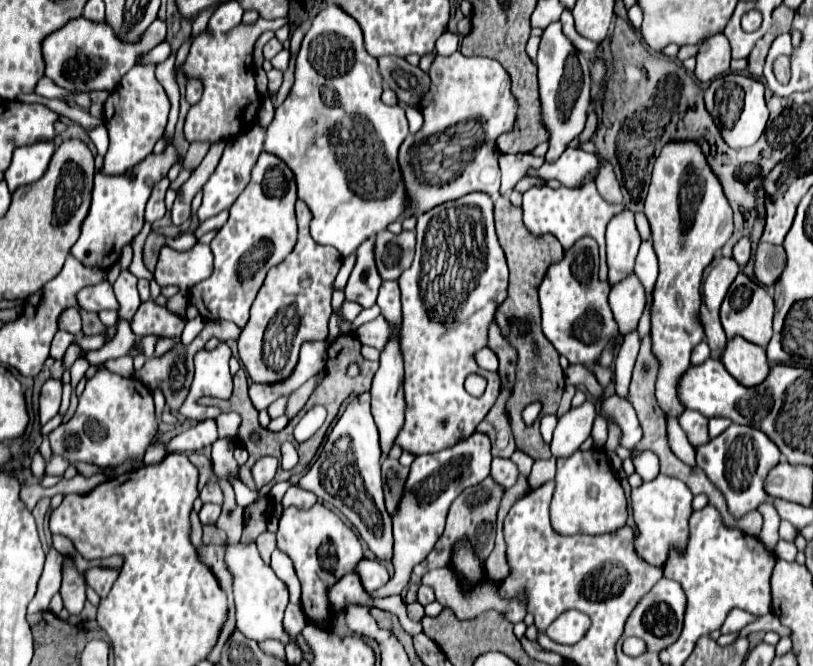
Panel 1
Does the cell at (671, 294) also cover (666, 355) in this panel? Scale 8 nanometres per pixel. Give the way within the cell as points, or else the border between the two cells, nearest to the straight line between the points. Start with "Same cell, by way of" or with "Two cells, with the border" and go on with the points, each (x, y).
Same cell, by way of (657, 340)

